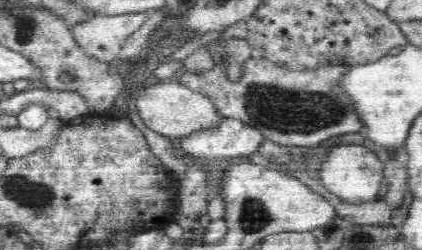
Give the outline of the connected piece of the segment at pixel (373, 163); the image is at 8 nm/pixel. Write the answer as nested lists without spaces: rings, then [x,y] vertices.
[[[338,145],[332,147],[328,157],[322,162],[319,169],[319,180],[326,189],[336,198],[352,204],[368,202],[378,198],[378,191],[382,185],[384,169],[380,159],[362,145]]]

